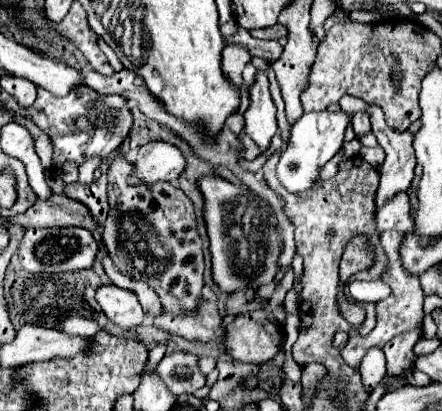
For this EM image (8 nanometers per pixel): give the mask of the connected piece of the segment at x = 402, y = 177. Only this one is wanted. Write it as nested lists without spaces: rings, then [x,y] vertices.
[[[344,95],[340,99],[340,107],[342,111],[346,111],[348,115],[354,115],[358,111],[368,111],[370,119],[372,119],[372,133],[376,135],[378,143],[382,145],[382,149],[386,151],[386,159],[384,159],[384,165],[380,167],[380,185],[378,185],[378,191],[376,191],[376,211],[380,207],[384,207],[384,203],[388,199],[392,199],[396,193],[400,191],[406,191],[414,179],[414,165],[416,165],[416,157],[414,157],[414,149],[412,149],[412,135],[408,131],[404,133],[394,133],[386,123],[384,123],[384,113],[378,105],[374,103],[366,103],[364,99],[360,97],[352,97],[352,95]]]

